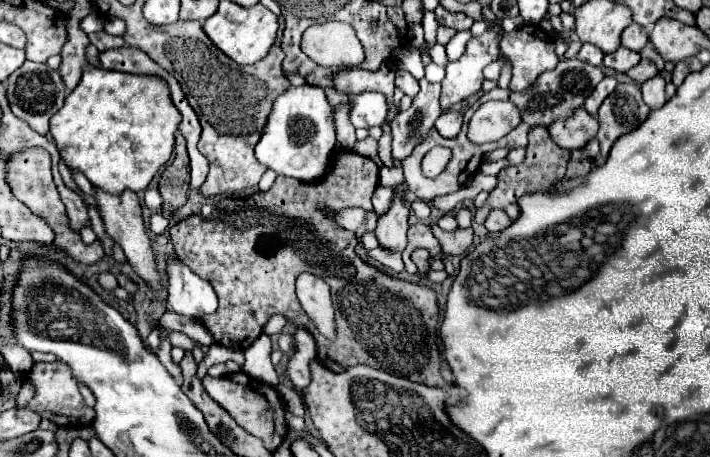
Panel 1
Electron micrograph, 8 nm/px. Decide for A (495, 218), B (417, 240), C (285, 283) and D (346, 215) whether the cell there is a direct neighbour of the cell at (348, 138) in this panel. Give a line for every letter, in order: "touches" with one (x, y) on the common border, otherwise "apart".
A: apart
B: apart
C: touches (342, 151)
D: apart

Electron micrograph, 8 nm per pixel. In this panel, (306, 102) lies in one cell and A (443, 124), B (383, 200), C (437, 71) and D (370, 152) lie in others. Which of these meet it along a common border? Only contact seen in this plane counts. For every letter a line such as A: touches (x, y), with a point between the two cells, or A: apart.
A: apart
B: apart
C: apart
D: apart

